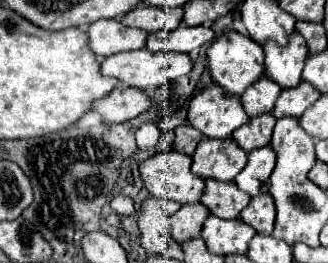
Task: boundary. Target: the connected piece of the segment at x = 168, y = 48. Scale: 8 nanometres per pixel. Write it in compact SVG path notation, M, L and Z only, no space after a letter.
M179 26L169 32L149 34L147 48L151 52L191 52L215 40L215 32L205 26Z

